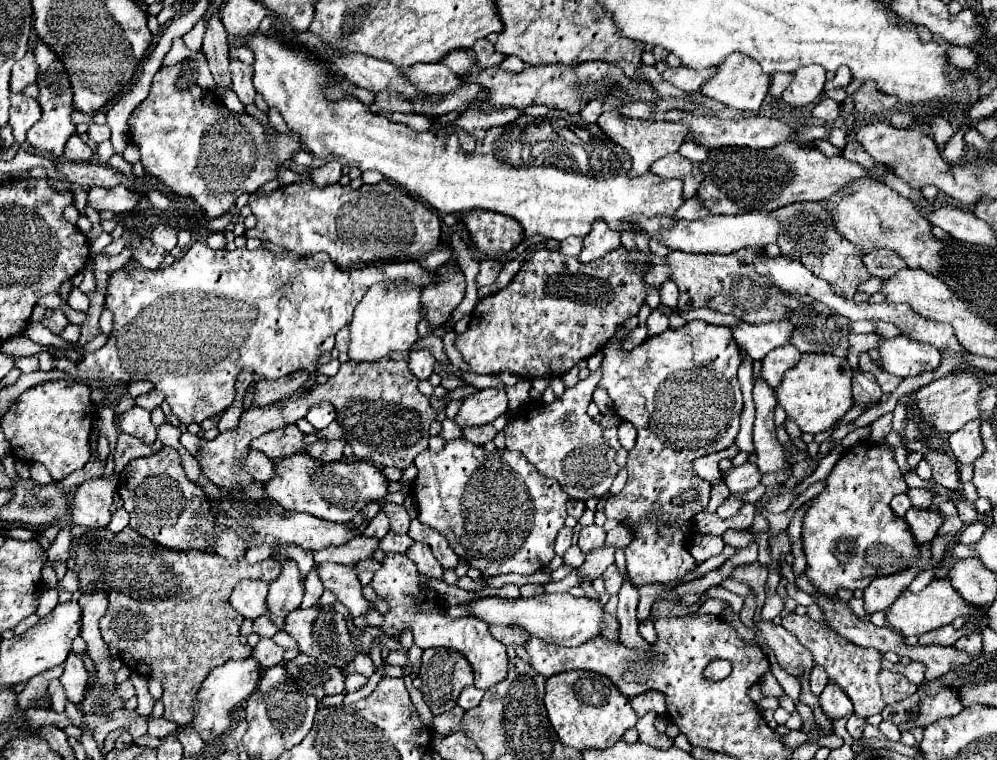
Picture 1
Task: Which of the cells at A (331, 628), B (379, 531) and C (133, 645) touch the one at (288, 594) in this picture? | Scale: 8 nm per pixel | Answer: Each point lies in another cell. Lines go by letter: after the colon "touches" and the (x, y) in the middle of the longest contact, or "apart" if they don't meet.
A: touches (288, 614)
B: apart
C: touches (279, 574)

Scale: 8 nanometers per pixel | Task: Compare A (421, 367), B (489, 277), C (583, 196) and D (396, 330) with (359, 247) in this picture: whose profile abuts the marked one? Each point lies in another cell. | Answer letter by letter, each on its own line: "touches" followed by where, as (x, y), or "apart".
A: apart
B: apart
C: touches (412, 196)
D: apart

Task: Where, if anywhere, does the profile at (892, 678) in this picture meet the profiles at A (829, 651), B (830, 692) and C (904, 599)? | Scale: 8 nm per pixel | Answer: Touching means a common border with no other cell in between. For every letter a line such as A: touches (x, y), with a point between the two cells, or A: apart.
A: touches (880, 687)
B: apart
C: apart

